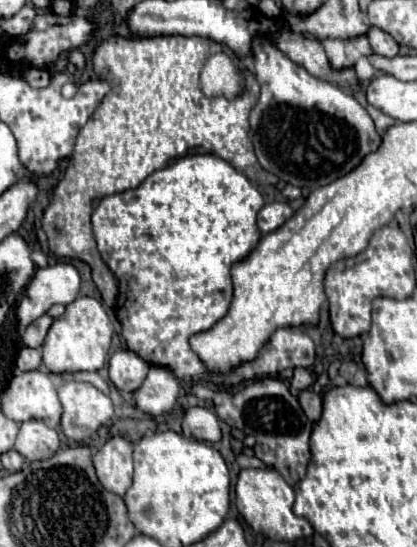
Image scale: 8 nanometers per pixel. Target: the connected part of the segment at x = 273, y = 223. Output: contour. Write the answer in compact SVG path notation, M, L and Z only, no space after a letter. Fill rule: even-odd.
M269 203L257 213L257 227L261 235L267 235L277 227L281 227L291 215L293 215L293 209L287 203Z

